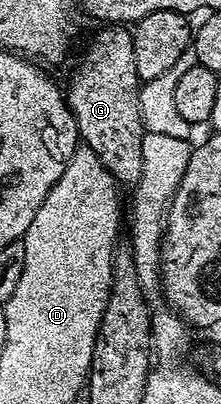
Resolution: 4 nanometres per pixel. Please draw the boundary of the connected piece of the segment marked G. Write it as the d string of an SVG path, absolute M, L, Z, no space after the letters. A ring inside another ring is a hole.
M100 26L92 36L76 73L72 76L72 89L66 99L72 109L80 139L94 150L108 170L112 164L142 164L144 126L139 112L142 81L138 66L134 66L132 32L124 26Z

